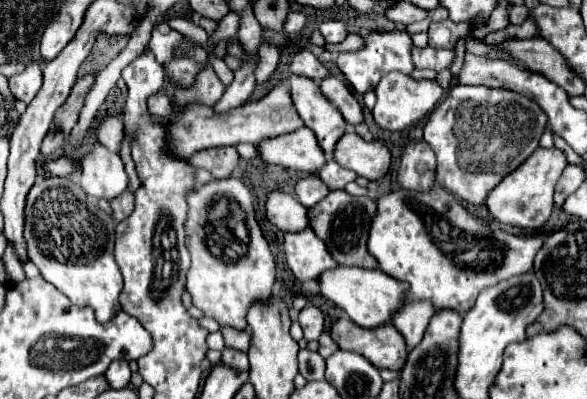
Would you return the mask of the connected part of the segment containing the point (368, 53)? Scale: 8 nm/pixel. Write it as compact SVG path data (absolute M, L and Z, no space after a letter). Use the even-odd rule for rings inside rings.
M388 31L388 33L370 33L366 35L366 45L360 51L354 53L340 53L336 55L336 67L344 73L348 83L358 95L364 95L372 89L376 89L378 81L392 71L400 71L404 75L412 75L414 63L412 63L412 39L404 31Z

